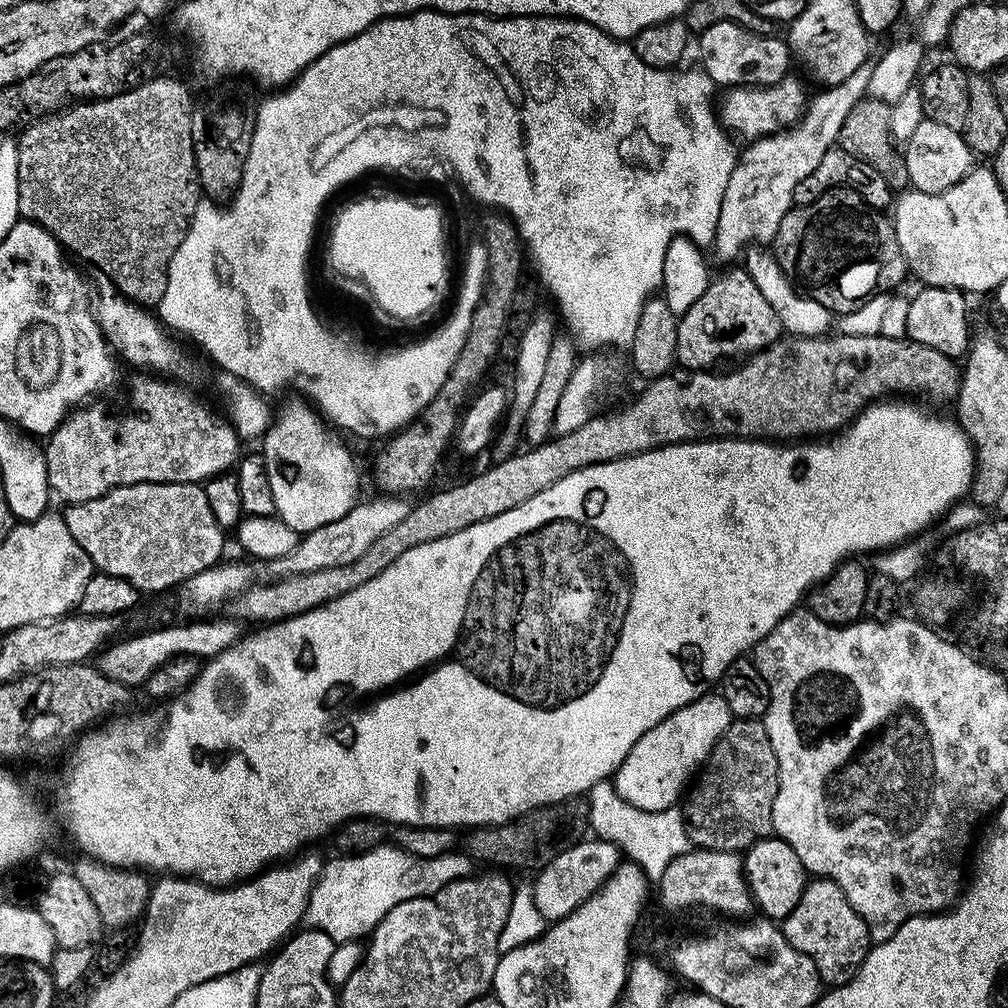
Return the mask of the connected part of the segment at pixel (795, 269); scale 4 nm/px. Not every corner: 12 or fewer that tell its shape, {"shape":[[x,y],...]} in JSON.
{"shape":[[847,186],[770,243],[803,295],[856,312],[909,275],[883,211]]}

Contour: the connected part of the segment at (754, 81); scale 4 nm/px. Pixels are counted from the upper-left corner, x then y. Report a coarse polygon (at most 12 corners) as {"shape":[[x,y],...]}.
{"shape":[[734,22],[699,33],[717,86],[766,88],[789,75],[779,35]]}

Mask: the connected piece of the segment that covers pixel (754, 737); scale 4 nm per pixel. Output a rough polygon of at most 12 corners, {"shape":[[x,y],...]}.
{"shape":[[733,721],[682,808],[693,847],[773,833],[778,764],[761,721]]}

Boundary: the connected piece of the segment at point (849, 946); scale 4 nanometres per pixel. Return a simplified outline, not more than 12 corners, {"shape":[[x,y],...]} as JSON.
{"shape":[[827,878],[782,921],[828,986],[868,956],[867,922]]}

